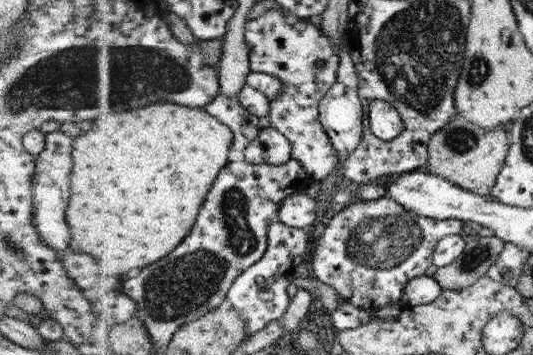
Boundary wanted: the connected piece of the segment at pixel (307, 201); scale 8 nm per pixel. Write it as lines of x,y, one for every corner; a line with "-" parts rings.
301,192
290,195
282,203
280,221
291,227
313,229
315,223
320,219
321,211
321,205
317,199

